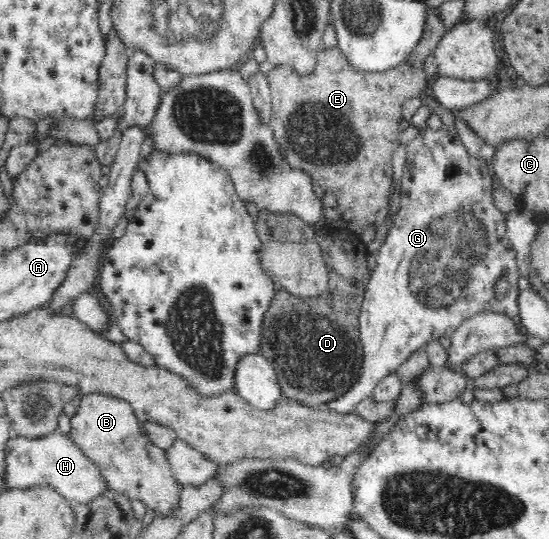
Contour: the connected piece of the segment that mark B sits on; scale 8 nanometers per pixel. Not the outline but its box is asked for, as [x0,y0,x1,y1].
[70,395,181,514]

